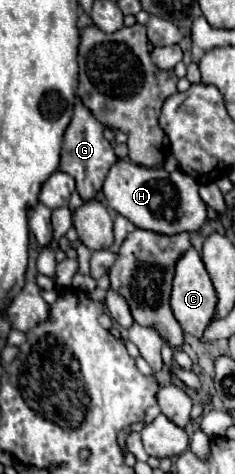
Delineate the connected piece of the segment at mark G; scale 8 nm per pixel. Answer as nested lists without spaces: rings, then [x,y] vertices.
[[[76,101],[72,123],[66,129],[64,143],[62,143],[62,159],[60,159],[60,171],[72,175],[76,179],[76,191],[80,193],[82,201],[94,199],[96,193],[102,189],[102,183],[110,171],[110,167],[118,161],[112,145],[102,135],[104,125],[98,123],[92,113],[82,105],[82,101]]]

